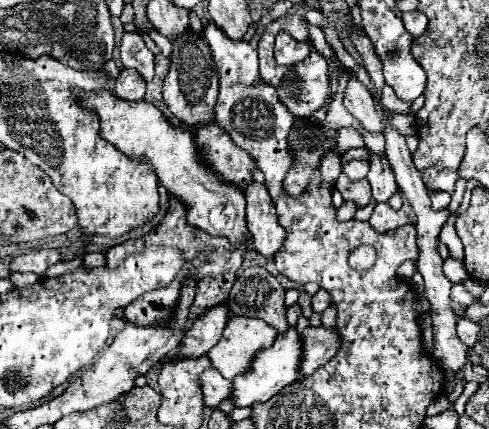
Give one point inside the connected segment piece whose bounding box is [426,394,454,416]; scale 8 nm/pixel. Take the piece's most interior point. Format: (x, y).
(441, 403)

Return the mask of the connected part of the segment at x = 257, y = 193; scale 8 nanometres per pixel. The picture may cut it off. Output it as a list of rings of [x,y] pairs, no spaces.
[[[250,182],[244,190],[246,196],[246,222],[248,232],[252,234],[252,246],[258,254],[272,258],[282,248],[286,232],[278,224],[274,202],[260,182]]]

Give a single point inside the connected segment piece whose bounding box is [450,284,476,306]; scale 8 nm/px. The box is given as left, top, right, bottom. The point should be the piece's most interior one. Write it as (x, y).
(459, 293)

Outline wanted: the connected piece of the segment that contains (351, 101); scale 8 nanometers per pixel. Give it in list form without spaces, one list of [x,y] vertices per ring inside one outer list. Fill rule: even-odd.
[[[348,76],[348,86],[344,90],[344,106],[354,118],[360,120],[360,124],[368,132],[382,132],[382,122],[374,110],[372,96],[358,78]]]

